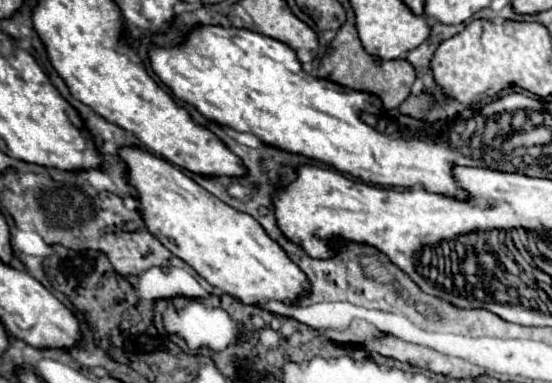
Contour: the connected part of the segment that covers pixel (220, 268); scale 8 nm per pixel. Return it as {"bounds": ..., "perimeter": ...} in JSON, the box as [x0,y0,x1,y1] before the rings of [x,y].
{"bounds":[118,146,310,304],"perimeter":[[[124,146],[118,150],[118,158],[126,166],[128,182],[136,192],[140,204],[138,212],[148,232],[154,234],[174,256],[190,264],[212,286],[244,304],[266,300],[292,304],[308,294],[310,284],[304,272],[250,214],[224,204],[176,166],[142,148]]]}

